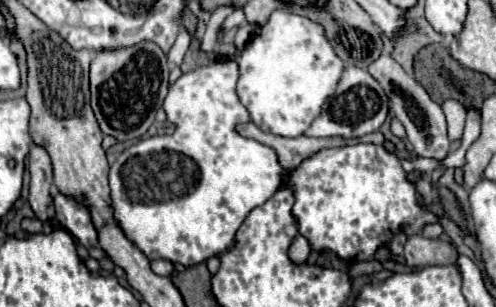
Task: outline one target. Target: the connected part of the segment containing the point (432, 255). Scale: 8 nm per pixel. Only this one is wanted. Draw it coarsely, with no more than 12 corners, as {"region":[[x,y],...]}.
{"region":[[424,235],[408,237],[404,259],[410,267],[450,265],[454,245]]}

